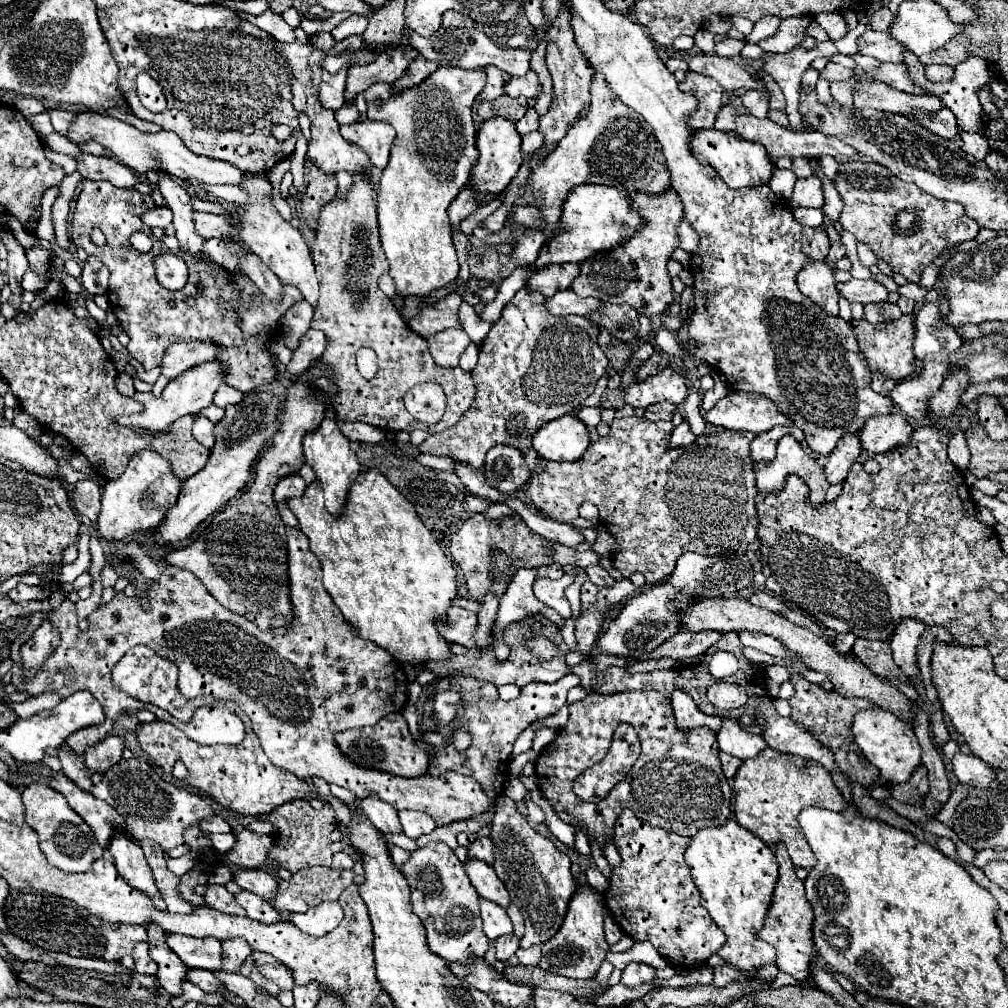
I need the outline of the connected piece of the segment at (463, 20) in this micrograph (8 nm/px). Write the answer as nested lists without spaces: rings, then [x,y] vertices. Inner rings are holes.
[[[453,11],[445,13],[443,25],[445,25],[445,27],[467,27],[467,29],[473,29],[473,27],[475,27],[473,19],[469,19],[469,17],[461,15],[461,13],[453,13]]]

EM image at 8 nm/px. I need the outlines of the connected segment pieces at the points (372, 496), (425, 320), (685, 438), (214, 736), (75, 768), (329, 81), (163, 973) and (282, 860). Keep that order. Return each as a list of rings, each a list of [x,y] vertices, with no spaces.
[[[365,469],[359,473],[349,489],[341,515],[331,515],[323,505],[323,491],[319,481],[313,481],[303,497],[289,499],[287,507],[299,519],[299,529],[307,535],[311,551],[321,561],[323,585],[333,597],[343,617],[355,625],[363,639],[371,639],[387,649],[399,661],[429,661],[449,657],[449,643],[437,633],[435,621],[445,617],[451,601],[457,597],[457,573],[453,563],[445,557],[439,543],[423,525],[415,507],[399,493],[391,481],[377,469]]]
[[[449,293],[445,299],[441,299],[435,305],[421,305],[421,315],[409,321],[409,327],[419,333],[421,337],[427,337],[429,333],[439,333],[445,329],[463,329],[459,321],[459,305],[461,305],[459,293]]]
[[[681,421],[675,429],[673,429],[673,435],[671,435],[671,447],[683,447],[683,445],[689,445],[695,441],[695,435],[691,431],[691,425],[689,421]]]
[[[223,704],[207,705],[197,709],[193,721],[185,723],[187,737],[199,745],[241,743],[245,737],[244,724]]]
[[[61,745],[59,747],[59,761],[63,765],[63,773],[73,781],[77,783],[81,789],[85,791],[91,791],[91,779],[89,779],[89,771],[85,769],[85,763],[83,763],[83,757],[79,753],[75,753],[73,749],[67,749],[67,745]]]
[[[343,67],[337,75],[323,71],[323,81],[319,85],[319,101],[325,109],[337,111],[345,105],[345,81],[347,81],[347,67]]]
[[[147,925],[147,933],[149,955],[159,965],[159,983],[169,995],[179,997],[183,993],[183,983],[187,981],[187,967],[181,965],[181,959],[165,945],[165,931],[159,925]]]
[[[297,799],[277,807],[269,815],[261,815],[261,819],[269,819],[277,827],[277,835],[275,835],[277,843],[267,853],[265,867],[275,867],[273,865],[275,861],[283,869],[295,873],[295,869],[299,871],[305,867],[331,866],[333,853],[331,853],[330,835],[333,829],[337,828],[337,819],[331,804],[325,803],[321,809],[313,809],[307,799]]]

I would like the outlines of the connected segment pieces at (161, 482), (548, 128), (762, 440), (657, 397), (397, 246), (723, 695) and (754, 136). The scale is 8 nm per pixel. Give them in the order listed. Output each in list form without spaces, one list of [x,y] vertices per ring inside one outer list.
[[[145,449],[129,459],[127,469],[121,477],[111,479],[103,487],[101,513],[99,513],[99,533],[105,539],[123,539],[141,529],[155,529],[165,519],[167,511],[175,505],[183,481],[173,473],[171,461],[159,453]]]
[[[563,7],[559,21],[555,21],[549,27],[549,45],[547,45],[547,67],[553,79],[553,103],[549,107],[549,111],[545,115],[539,117],[539,131],[545,135],[545,141],[541,145],[541,149],[537,149],[535,153],[531,153],[527,157],[527,165],[529,171],[533,173],[537,165],[541,165],[545,161],[547,155],[541,155],[543,149],[551,151],[561,137],[565,137],[565,133],[569,131],[569,125],[579,117],[579,113],[589,105],[589,83],[593,77],[593,69],[589,65],[589,61],[585,61],[585,57],[581,57],[581,53],[577,53],[577,45],[573,41],[573,33],[569,29],[569,11]]]
[[[777,425],[771,431],[765,431],[765,433],[757,435],[753,439],[753,443],[751,443],[751,459],[753,459],[753,463],[771,463],[773,455],[775,455],[777,441],[787,434],[793,435],[799,442],[805,439],[804,433],[795,426]]]
[[[663,369],[659,375],[647,377],[643,383],[631,383],[627,393],[617,391],[605,391],[601,399],[601,407],[623,407],[625,403],[633,405],[635,409],[645,409],[651,403],[659,401],[671,401],[675,405],[683,403],[689,393],[689,383],[685,377],[675,373],[673,369]]]
[[[437,69],[417,85],[417,89],[407,89],[405,93],[393,95],[389,101],[383,101],[383,107],[377,109],[375,101],[367,101],[367,117],[373,121],[385,121],[395,131],[395,143],[391,147],[389,165],[383,169],[379,181],[377,213],[379,213],[379,233],[381,245],[389,261],[389,277],[395,281],[397,295],[401,297],[425,297],[435,289],[451,285],[459,275],[457,251],[451,237],[451,225],[447,219],[447,207],[469,181],[469,173],[477,161],[475,147],[475,127],[471,119],[471,105],[475,97],[485,87],[487,73],[485,69]]]
[[[717,681],[707,689],[709,703],[715,705],[717,709],[739,709],[747,703],[747,693],[741,685],[737,683],[727,683],[727,681]]]
[[[737,115],[735,119],[735,133],[745,139],[745,141],[757,141],[761,143],[773,159],[779,159],[779,157],[811,157],[811,159],[817,159],[819,155],[841,155],[841,157],[859,157],[859,151],[853,149],[851,145],[843,143],[841,139],[837,137],[829,137],[829,135],[823,135],[819,131],[809,131],[809,133],[797,133],[797,131],[789,131],[777,123],[773,123],[771,119],[757,119],[753,115]]]

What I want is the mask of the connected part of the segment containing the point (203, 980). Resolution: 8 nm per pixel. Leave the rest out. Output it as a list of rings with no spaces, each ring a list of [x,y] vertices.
[[[189,969],[189,977],[191,983],[199,985],[205,993],[221,993],[225,991],[225,985],[217,979],[217,975],[213,971],[205,971],[205,969]]]

